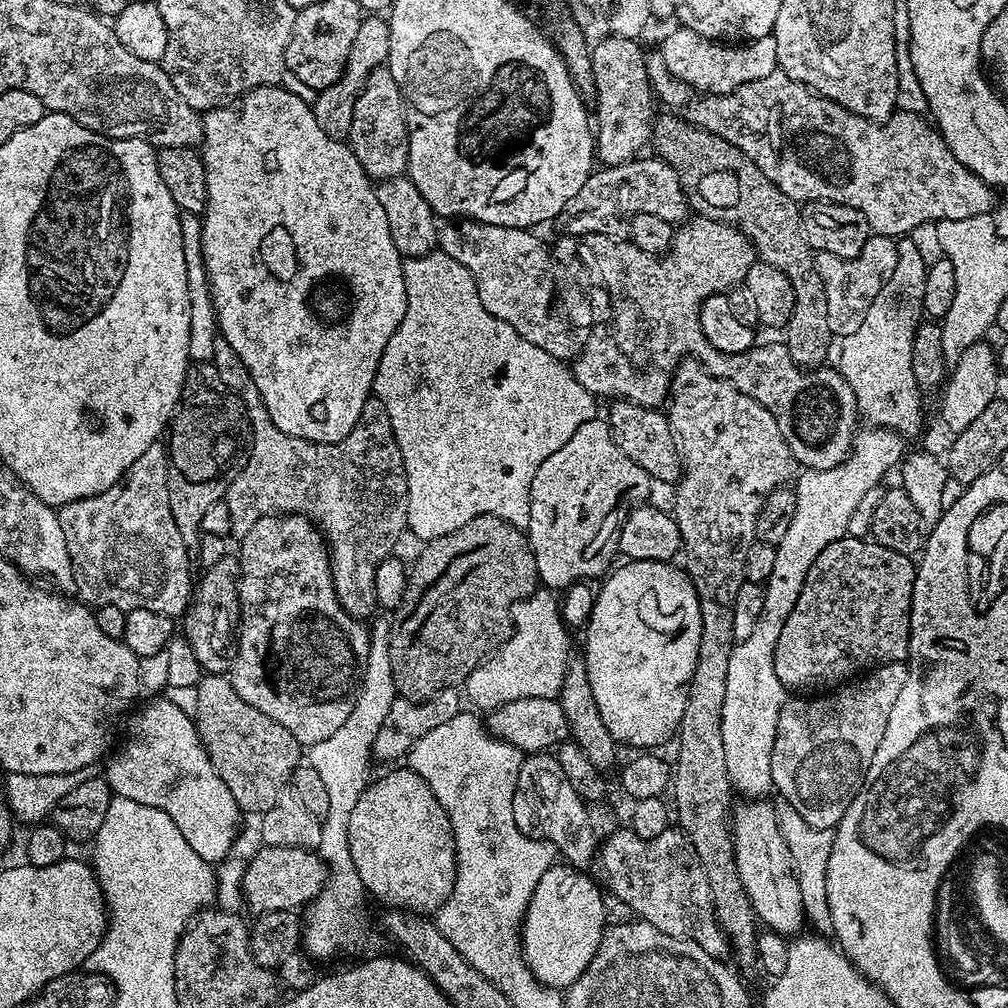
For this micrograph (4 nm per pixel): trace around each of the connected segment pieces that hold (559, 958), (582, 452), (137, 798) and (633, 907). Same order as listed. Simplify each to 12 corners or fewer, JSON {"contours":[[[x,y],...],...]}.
{"contours":[[[542,874],[522,921],[524,961],[549,988],[584,973],[606,927],[595,882]],[[603,419],[530,486],[526,535],[548,590],[603,577],[653,481]],[[152,696],[104,768],[113,795],[170,815],[204,861],[242,813],[195,721]],[[670,826],[603,837],[598,866],[633,917],[729,955],[706,870]]]}

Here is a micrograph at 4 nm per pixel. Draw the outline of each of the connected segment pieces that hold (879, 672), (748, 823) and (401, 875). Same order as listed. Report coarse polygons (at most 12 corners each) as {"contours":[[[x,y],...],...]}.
{"contours":[[[907,663],[785,699],[772,788],[835,829],[862,790]],[[748,798],[730,812],[738,878],[765,929],[805,927],[776,809]],[[411,768],[375,777],[350,813],[365,893],[435,914],[455,840]]]}

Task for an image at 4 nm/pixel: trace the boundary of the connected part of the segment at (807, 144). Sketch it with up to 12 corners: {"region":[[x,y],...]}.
{"region":[[779,70],[724,96],[646,75],[782,194],[873,233],[991,213],[923,115],[867,120]]}

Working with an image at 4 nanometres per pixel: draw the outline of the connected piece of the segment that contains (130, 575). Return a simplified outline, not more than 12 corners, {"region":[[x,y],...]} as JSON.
{"region":[[168,450],[59,505],[88,606],[179,617],[194,596]]}

